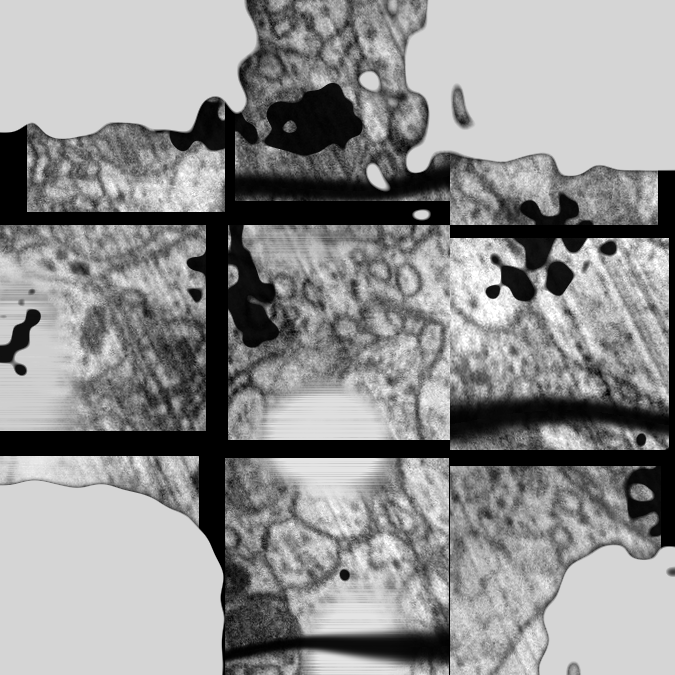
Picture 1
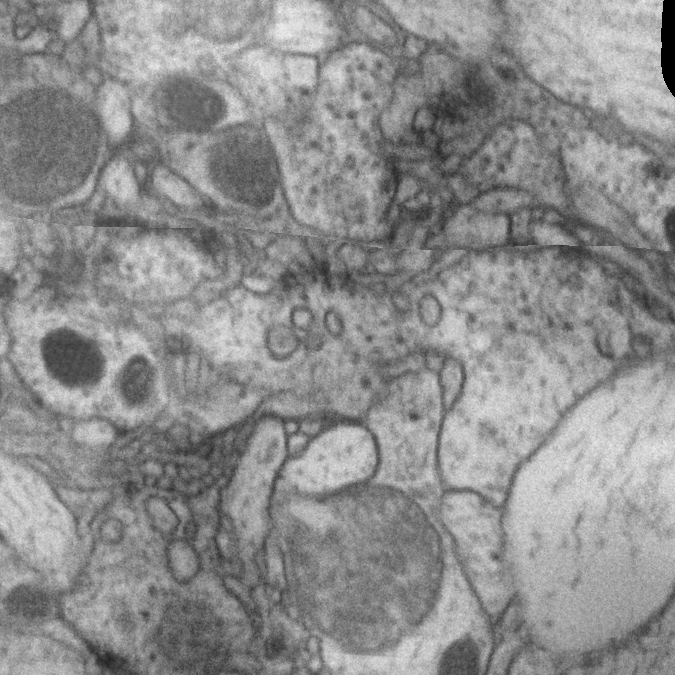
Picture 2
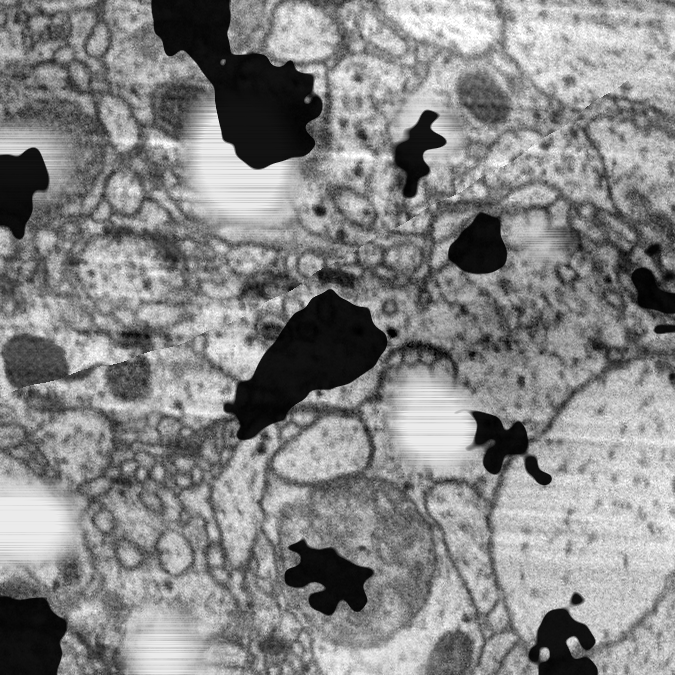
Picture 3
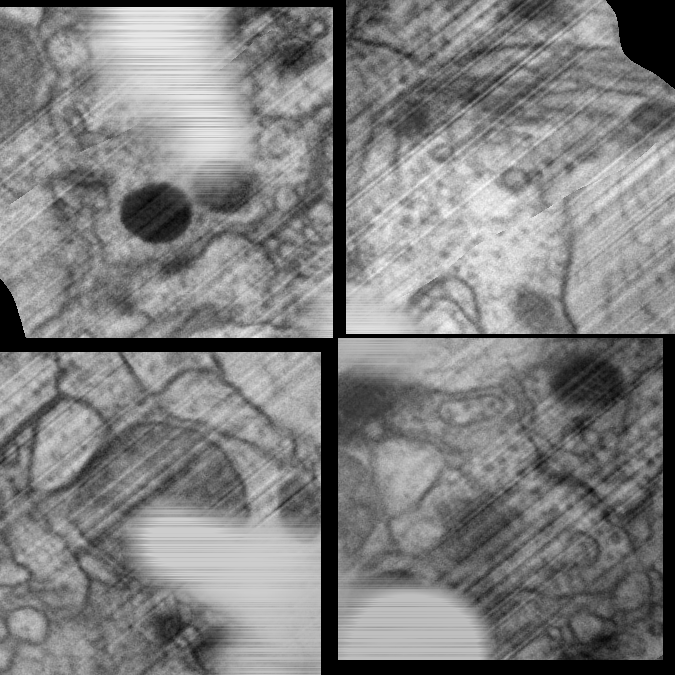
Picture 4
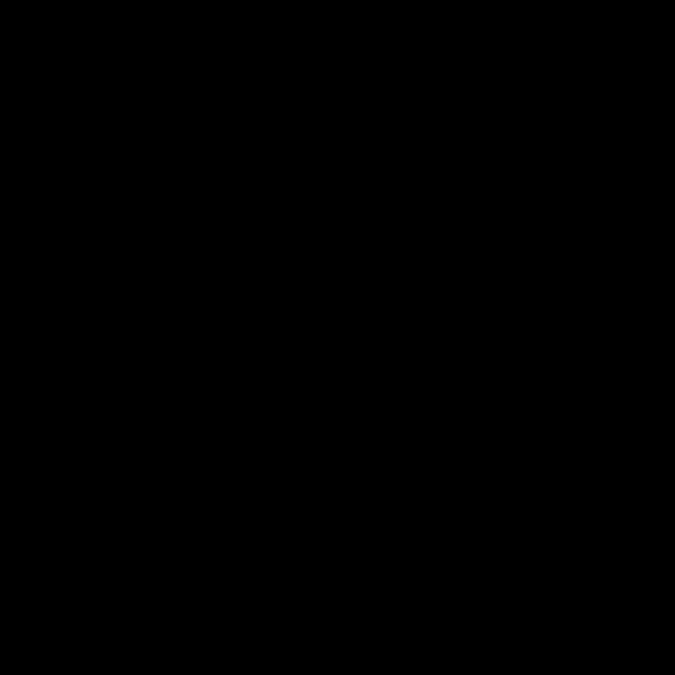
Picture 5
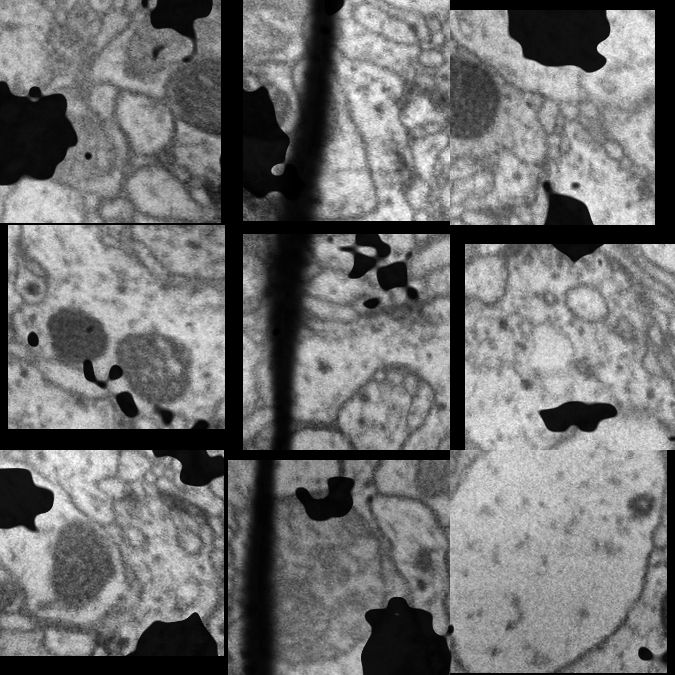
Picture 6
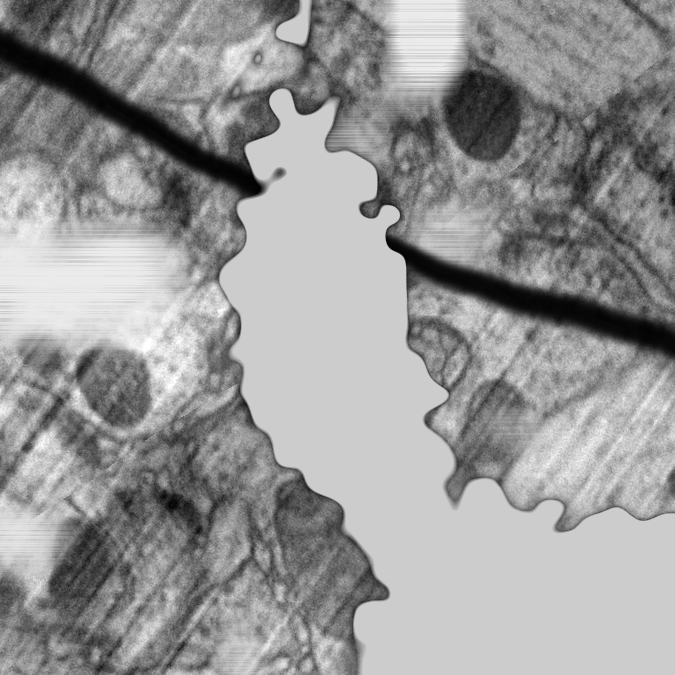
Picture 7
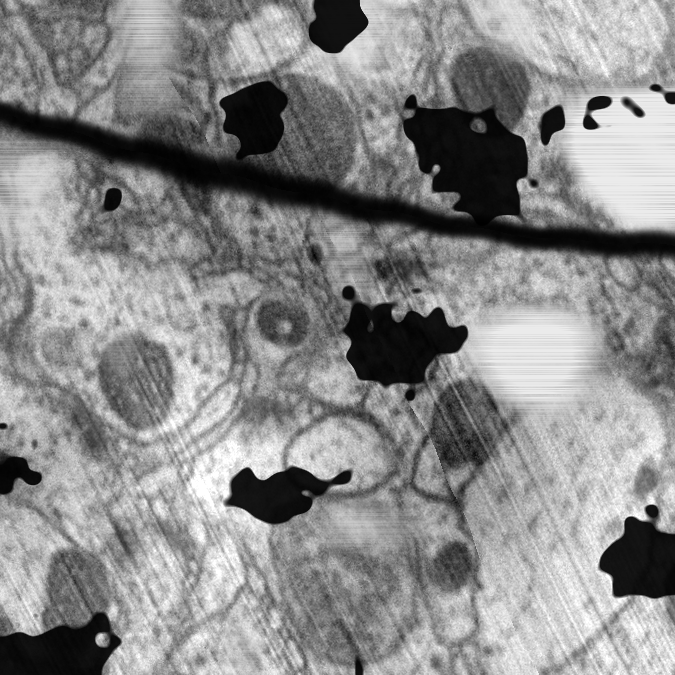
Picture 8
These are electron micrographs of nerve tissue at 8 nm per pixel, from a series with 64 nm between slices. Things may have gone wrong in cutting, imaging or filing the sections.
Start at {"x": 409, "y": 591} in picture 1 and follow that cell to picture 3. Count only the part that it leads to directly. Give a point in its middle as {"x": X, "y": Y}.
{"x": 484, "y": 99}

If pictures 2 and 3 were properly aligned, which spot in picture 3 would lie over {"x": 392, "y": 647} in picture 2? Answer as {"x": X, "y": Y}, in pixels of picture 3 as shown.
{"x": 384, "y": 638}

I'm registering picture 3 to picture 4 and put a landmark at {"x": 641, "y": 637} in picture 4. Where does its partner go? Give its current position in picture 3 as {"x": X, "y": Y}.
{"x": 371, "y": 302}

